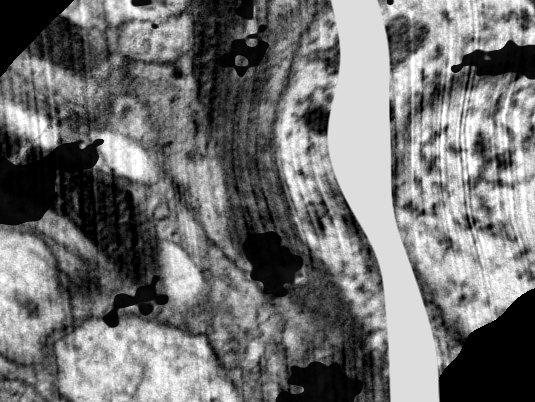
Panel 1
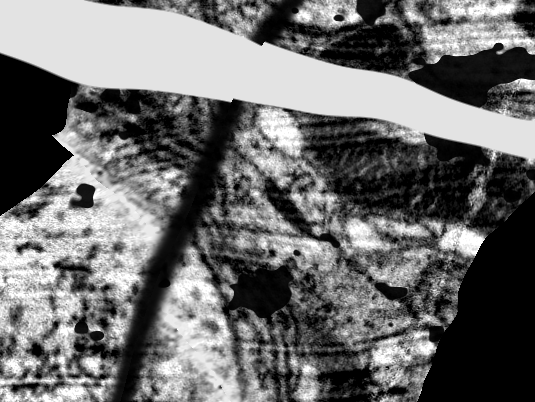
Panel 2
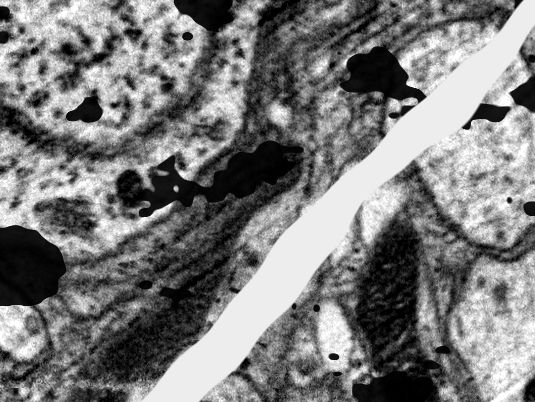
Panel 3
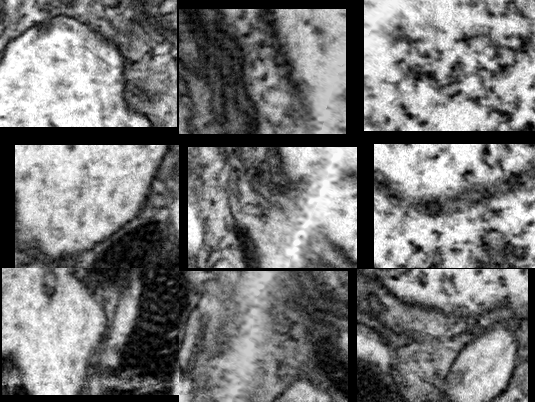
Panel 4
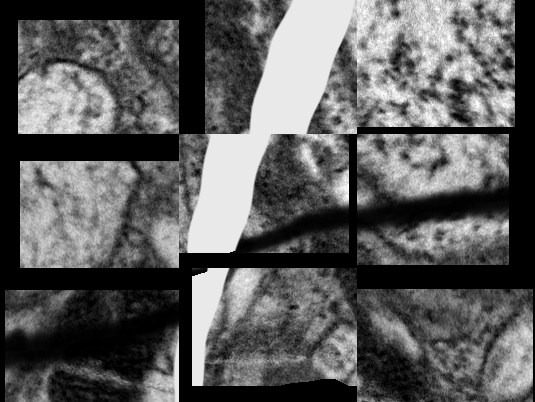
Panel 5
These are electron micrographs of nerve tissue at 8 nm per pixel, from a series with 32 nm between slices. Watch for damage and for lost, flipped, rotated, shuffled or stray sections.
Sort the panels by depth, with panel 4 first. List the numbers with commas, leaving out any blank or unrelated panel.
4, 2, 5, 1, 3

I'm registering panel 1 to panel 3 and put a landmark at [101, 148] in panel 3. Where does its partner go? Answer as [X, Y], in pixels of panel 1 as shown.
[422, 116]

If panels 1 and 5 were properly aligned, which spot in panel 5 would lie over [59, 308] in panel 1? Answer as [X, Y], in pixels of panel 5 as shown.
[41, 317]

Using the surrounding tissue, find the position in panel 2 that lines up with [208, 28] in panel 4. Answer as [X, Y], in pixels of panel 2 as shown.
[151, 118]

